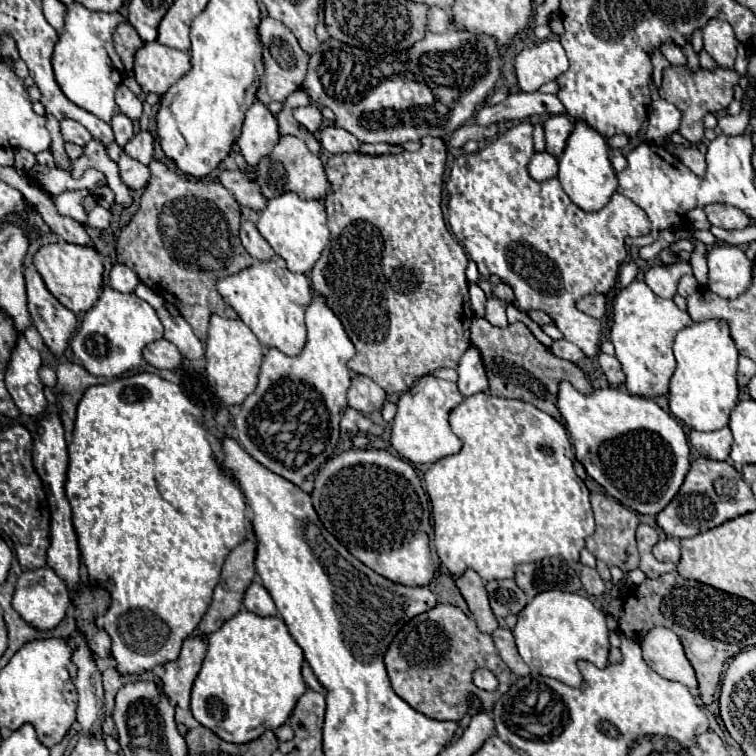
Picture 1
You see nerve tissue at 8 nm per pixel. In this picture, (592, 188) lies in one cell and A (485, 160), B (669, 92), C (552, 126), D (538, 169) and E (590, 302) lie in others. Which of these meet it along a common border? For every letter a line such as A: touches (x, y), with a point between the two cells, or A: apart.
A: touches (576, 204)
B: apart
C: touches (567, 139)
D: touches (558, 166)
E: apart

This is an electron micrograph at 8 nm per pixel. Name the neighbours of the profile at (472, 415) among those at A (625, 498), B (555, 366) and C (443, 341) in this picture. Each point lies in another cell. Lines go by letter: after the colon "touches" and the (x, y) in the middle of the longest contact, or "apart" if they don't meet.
A: touches (570, 441)
B: touches (531, 404)
C: apart

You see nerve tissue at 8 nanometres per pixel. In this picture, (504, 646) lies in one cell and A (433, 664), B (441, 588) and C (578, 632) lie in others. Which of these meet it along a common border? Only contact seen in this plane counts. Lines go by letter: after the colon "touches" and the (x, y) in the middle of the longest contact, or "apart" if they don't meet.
A: touches (501, 657)
B: apart
C: touches (519, 652)

